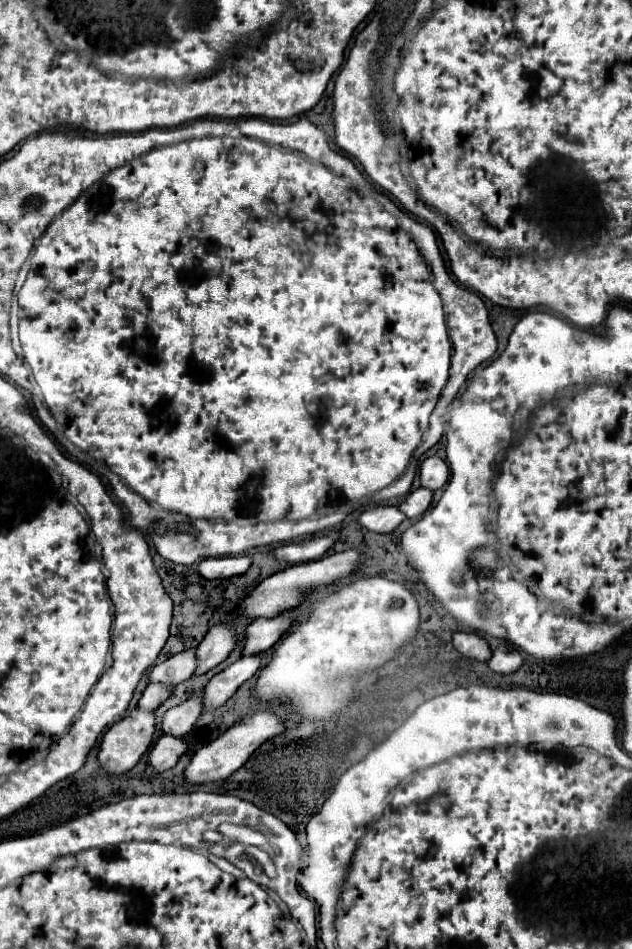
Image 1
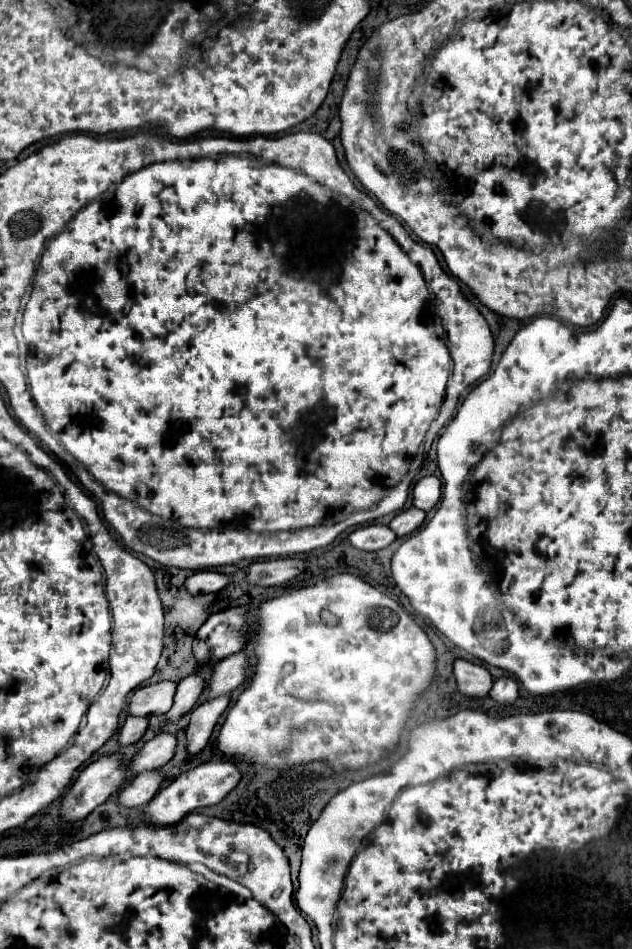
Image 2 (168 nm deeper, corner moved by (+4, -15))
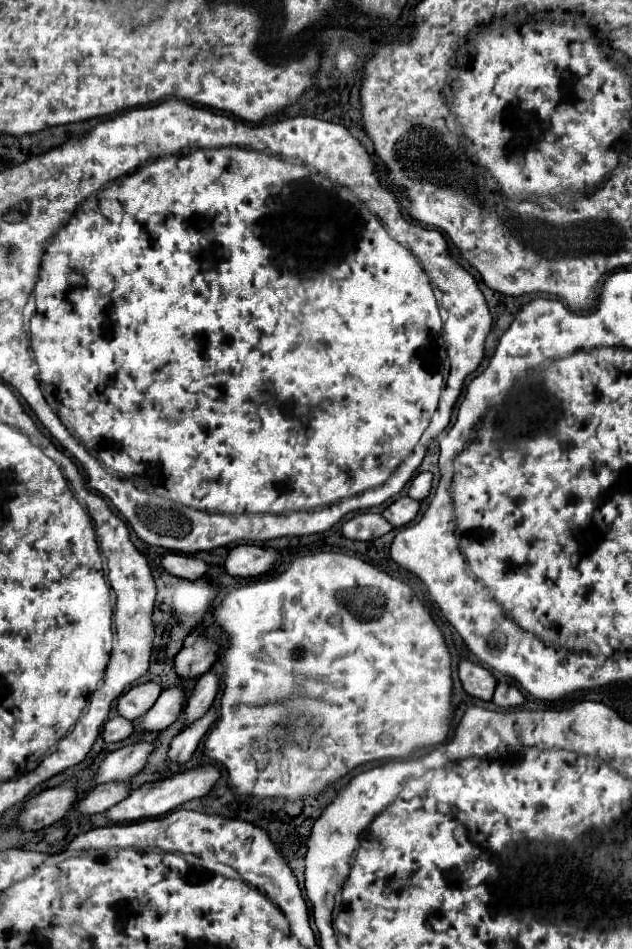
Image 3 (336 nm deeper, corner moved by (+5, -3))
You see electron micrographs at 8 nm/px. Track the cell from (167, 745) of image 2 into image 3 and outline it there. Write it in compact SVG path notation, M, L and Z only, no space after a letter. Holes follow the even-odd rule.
M139 742L139 744L123 746L123 748L107 754L107 758L103 760L103 764L97 770L95 782L97 784L111 782L111 780L123 782L123 780L133 778L147 764L147 758L151 752L153 752L153 744Z

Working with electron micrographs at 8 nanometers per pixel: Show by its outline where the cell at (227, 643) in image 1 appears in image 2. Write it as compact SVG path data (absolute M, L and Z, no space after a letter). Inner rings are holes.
M194 674L194 676L188 676L184 678L178 688L176 688L176 696L174 696L174 706L170 708L170 712L164 714L164 718L168 722L174 722L178 718L182 718L186 712L190 712L200 696L200 692L204 690L204 680L202 676Z

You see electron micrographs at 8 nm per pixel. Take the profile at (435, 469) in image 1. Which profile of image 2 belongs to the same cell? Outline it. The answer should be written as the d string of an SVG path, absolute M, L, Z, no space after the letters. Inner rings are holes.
M426 476L420 482L416 482L414 486L414 506L428 512L436 506L436 502L440 500L442 494L442 484L436 476Z

